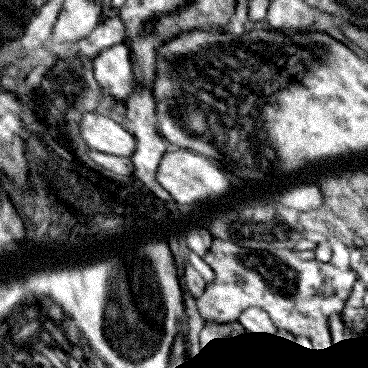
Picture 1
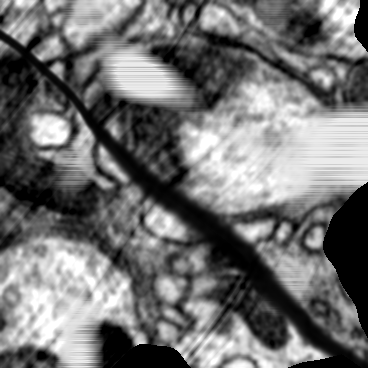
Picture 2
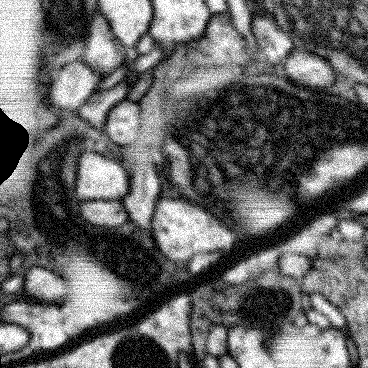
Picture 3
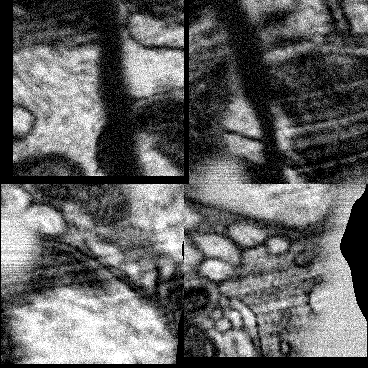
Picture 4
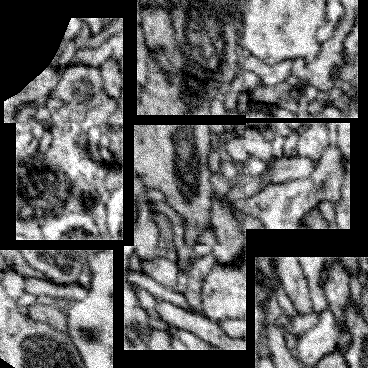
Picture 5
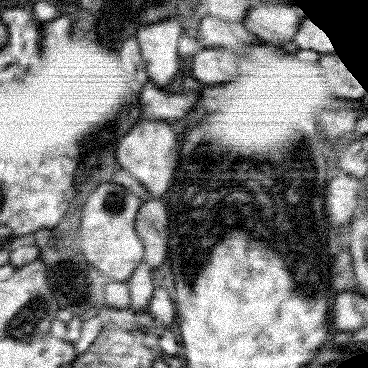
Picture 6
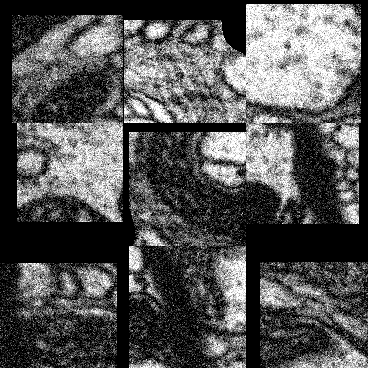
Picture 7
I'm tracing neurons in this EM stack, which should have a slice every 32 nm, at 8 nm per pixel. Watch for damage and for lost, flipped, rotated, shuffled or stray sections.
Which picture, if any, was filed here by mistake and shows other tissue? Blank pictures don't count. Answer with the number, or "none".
5

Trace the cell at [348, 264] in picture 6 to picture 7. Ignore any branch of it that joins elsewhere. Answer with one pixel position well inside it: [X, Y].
[351, 326]

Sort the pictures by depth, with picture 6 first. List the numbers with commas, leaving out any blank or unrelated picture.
6, 3, 4, 7, 1, 2

